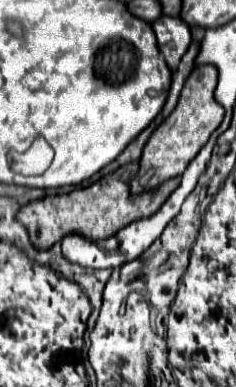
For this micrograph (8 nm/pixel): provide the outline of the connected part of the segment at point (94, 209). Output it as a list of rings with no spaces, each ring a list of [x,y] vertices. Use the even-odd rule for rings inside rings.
[[[126,165],[126,167],[118,169],[116,173],[110,173],[108,177],[92,183],[90,187],[76,189],[76,191],[66,193],[66,195],[54,195],[54,197],[44,197],[44,199],[36,199],[36,201],[26,203],[20,209],[18,219],[20,219],[20,223],[26,225],[26,229],[30,233],[30,241],[34,243],[34,247],[50,249],[56,241],[60,241],[68,233],[80,233],[90,241],[108,239],[118,229],[126,227],[128,223],[154,215],[166,203],[170,193],[180,185],[180,177],[174,177],[174,179],[164,181],[160,187],[156,187],[152,191],[144,191],[140,195],[134,195],[134,193],[130,193],[130,185],[126,181],[126,173],[130,169],[132,167]],[[124,201],[128,201],[128,205],[114,205],[114,203],[124,203]]]

